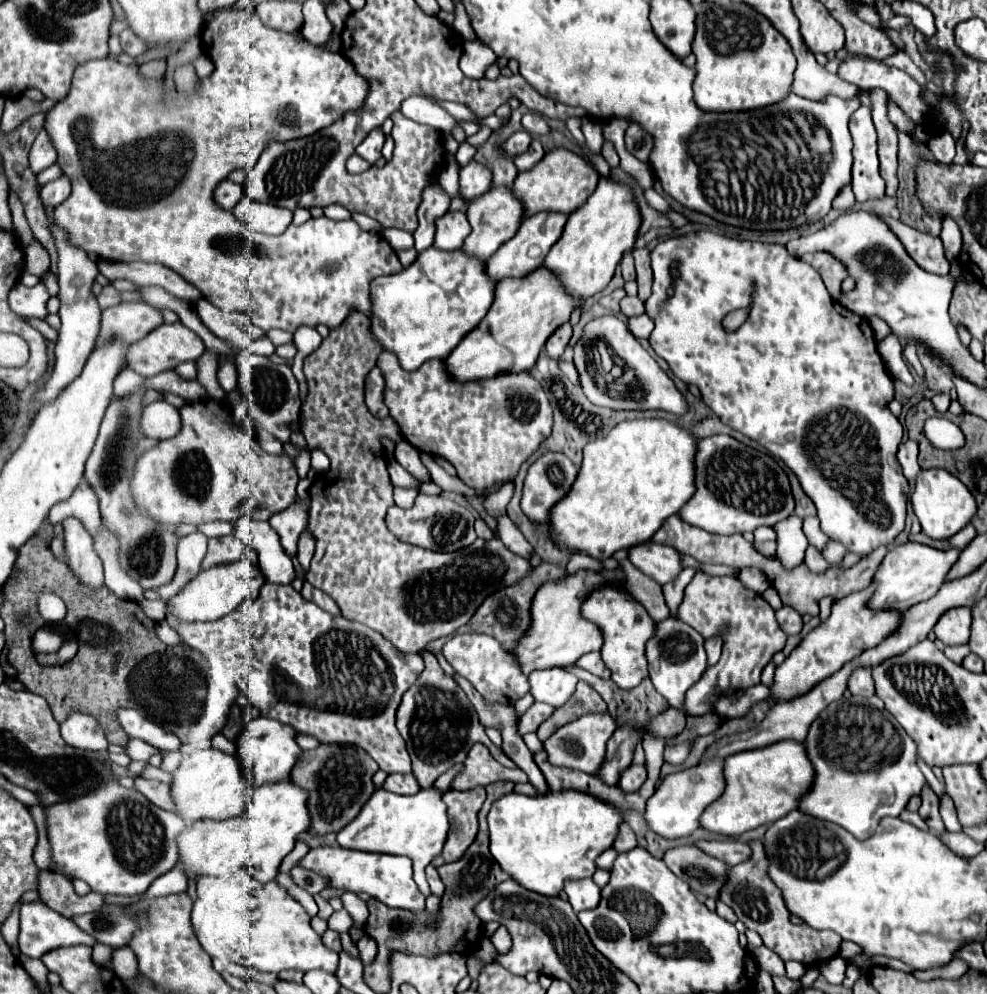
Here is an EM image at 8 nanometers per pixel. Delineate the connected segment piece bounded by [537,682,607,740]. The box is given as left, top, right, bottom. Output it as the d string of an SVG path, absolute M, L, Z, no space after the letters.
M579 682L577 690L567 700L567 704L555 708L551 718L547 718L539 726L537 736L541 740L547 740L547 738L551 738L551 734L555 734L555 730L577 720L579 716L583 716L587 712L603 712L603 710L607 710L607 704L603 702L603 698L599 698L599 694L595 694L595 690L591 690L591 686L587 686L587 682Z

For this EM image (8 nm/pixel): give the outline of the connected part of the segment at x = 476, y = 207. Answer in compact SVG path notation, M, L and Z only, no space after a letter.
M501 186L501 188L493 188L487 194L471 200L467 208L467 218L471 224L471 234L465 238L461 250L471 258L487 260L491 254L495 254L495 250L501 244L505 244L517 232L521 218L523 218L523 206L519 204L519 200L513 196L509 188Z

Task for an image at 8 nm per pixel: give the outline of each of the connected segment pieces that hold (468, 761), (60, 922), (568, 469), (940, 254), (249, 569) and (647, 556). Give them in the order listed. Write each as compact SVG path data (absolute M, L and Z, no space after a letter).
M475 744L463 762L463 770L459 770L459 774L455 774L451 788L453 790L467 790L467 788L473 788L477 784L487 786L487 784L497 782L497 780L527 782L527 774L519 768L511 770L511 768L501 766L495 758L491 758L487 746Z
M41 900L21 904L19 950L29 958L39 958L59 946L95 946L97 940L75 926L73 920L47 908Z
M545 452L535 460L525 476L521 508L533 522L549 522L549 510L571 488L577 466L559 452Z
M881 216L881 218L891 226L891 230L895 232L895 236L903 242L907 254L909 254L923 270L939 276L948 275L950 262L945 258L941 238L935 238L935 236L931 236L931 234L919 232L919 230L903 224L901 220L885 218L885 216Z
M241 558L233 564L221 564L209 570L201 570L189 584L183 586L183 590L179 590L179 594L167 600L167 608L169 608L169 614L173 618L179 618L181 622L219 620L225 614L229 614L239 602L247 598L255 598L263 584L265 584L265 578L261 576L259 566Z
M643 542L629 550L629 560L649 578L657 580L659 584L673 582L681 570L681 552L673 546L663 546L655 542Z

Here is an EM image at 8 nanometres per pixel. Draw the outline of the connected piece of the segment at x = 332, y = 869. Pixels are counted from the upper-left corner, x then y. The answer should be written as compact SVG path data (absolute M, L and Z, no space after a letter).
M321 846L311 850L301 862L303 868L315 870L331 880L331 886L351 892L367 892L375 900L383 902L391 908L401 908L409 912L421 912L425 910L425 896L417 890L417 884L413 882L413 870L411 860L407 856L391 856L391 854L373 854L373 852L359 852L359 850L347 850L341 846Z

